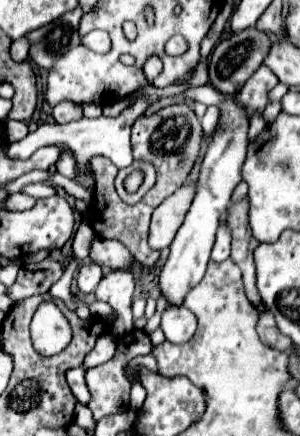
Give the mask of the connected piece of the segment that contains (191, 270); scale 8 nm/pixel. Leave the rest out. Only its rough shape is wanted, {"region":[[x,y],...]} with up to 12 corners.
{"region":[[201,86],[217,106],[197,192],[161,270],[169,304],[205,274],[215,232],[241,182],[249,118],[235,96]]}

